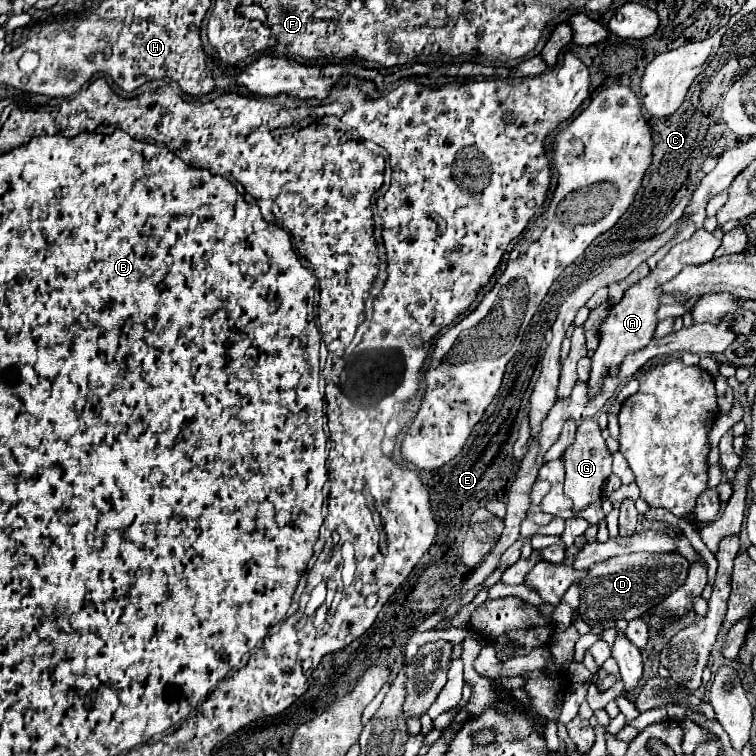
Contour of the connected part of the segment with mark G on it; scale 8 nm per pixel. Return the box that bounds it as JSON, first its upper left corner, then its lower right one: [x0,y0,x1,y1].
[564,419,612,511]

